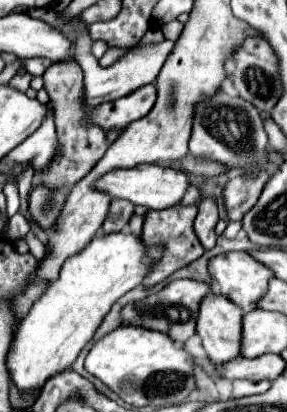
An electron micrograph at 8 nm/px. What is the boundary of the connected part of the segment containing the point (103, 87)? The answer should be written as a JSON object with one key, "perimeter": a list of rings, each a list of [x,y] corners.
{"perimeter":[[[69,18],[63,22],[63,26],[71,26],[75,36],[77,36],[77,62],[79,66],[83,68],[83,106],[85,108],[95,108],[97,104],[103,104],[103,102],[111,102],[111,100],[117,100],[121,96],[125,96],[127,92],[133,92],[145,84],[151,84],[159,70],[161,70],[161,64],[165,62],[165,56],[169,56],[171,48],[173,48],[173,42],[171,40],[163,40],[161,44],[153,44],[153,46],[139,46],[131,52],[127,52],[121,60],[117,60],[113,66],[109,68],[101,68],[97,58],[91,56],[91,46],[93,46],[93,40],[89,36],[89,26],[81,20],[81,18]]]}

